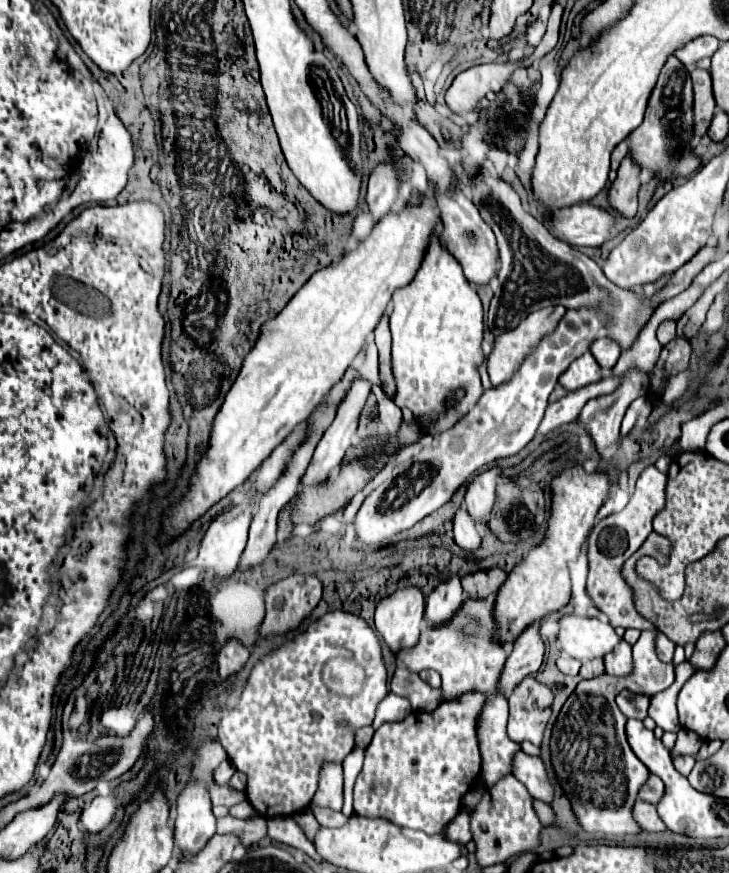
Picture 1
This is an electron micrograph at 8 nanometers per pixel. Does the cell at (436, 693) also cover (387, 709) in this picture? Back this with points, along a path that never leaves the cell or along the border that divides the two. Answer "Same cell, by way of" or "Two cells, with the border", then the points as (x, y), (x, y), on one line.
Two cells, with the border (389, 691), (392, 691), (394, 694), (397, 694), (398, 696), (407, 698), (410, 701), (411, 709), (413, 709), (413, 711)

